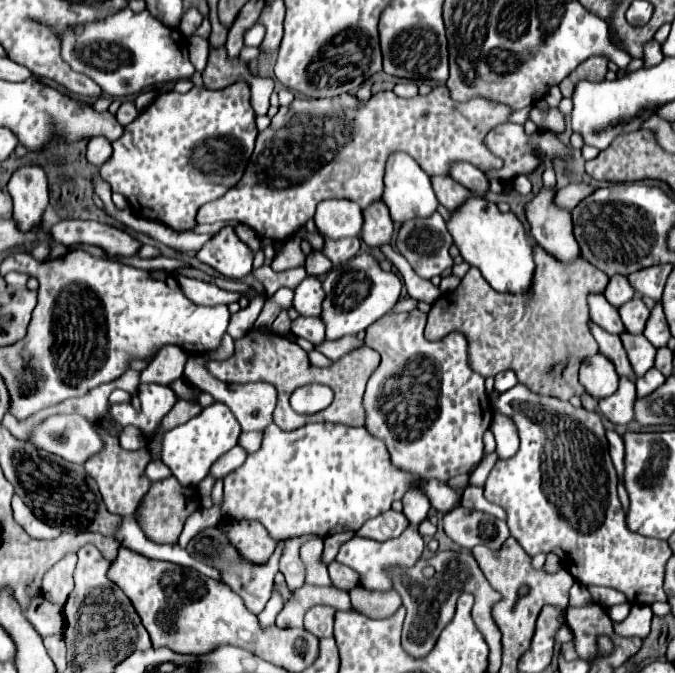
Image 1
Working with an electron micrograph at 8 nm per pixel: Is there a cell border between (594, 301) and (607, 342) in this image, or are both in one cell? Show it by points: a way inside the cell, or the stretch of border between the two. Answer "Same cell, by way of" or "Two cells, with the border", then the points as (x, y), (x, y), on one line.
Two cells, with the border (590, 320), (594, 321), (594, 323), (597, 323), (600, 327), (602, 327), (602, 329), (605, 329), (606, 331), (609, 331), (610, 333), (619, 336)

